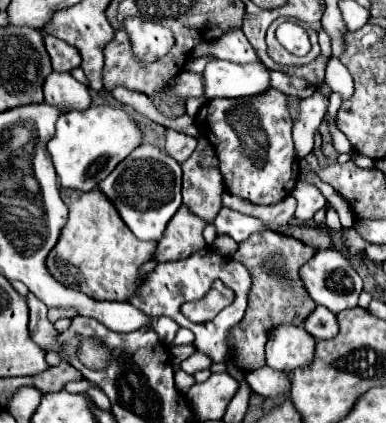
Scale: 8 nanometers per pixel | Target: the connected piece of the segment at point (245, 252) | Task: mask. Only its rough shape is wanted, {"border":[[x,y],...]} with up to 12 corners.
{"border":[[275,231],[239,243],[251,273],[245,317],[229,337],[243,373],[265,365],[271,327],[317,307],[299,277],[313,247]]}

